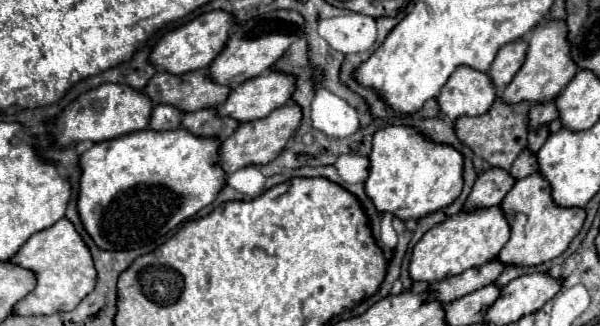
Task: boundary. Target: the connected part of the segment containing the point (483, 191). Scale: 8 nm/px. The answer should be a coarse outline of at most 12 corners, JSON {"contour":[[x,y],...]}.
{"contour":[[503,169],[481,173],[463,205],[499,205],[515,179]]}

